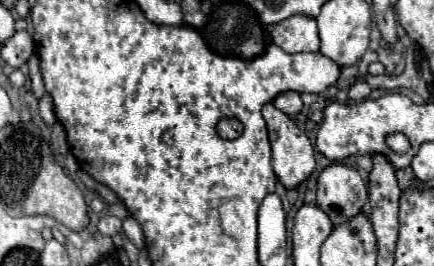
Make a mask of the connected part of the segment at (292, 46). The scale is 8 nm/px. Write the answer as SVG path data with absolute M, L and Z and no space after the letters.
M291 16L271 30L271 40L285 52L319 52L315 18Z

